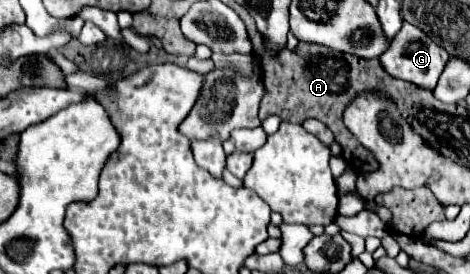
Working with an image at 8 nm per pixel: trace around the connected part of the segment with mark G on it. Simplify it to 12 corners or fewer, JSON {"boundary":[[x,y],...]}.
{"boundary":[[403,23],[379,57],[387,73],[435,89],[449,53]]}

